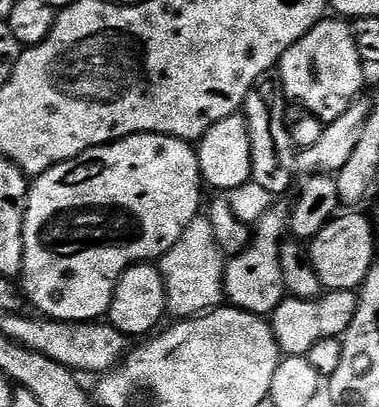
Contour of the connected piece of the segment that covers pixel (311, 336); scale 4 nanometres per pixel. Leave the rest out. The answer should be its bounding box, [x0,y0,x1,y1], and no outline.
[270,290,358,358]

